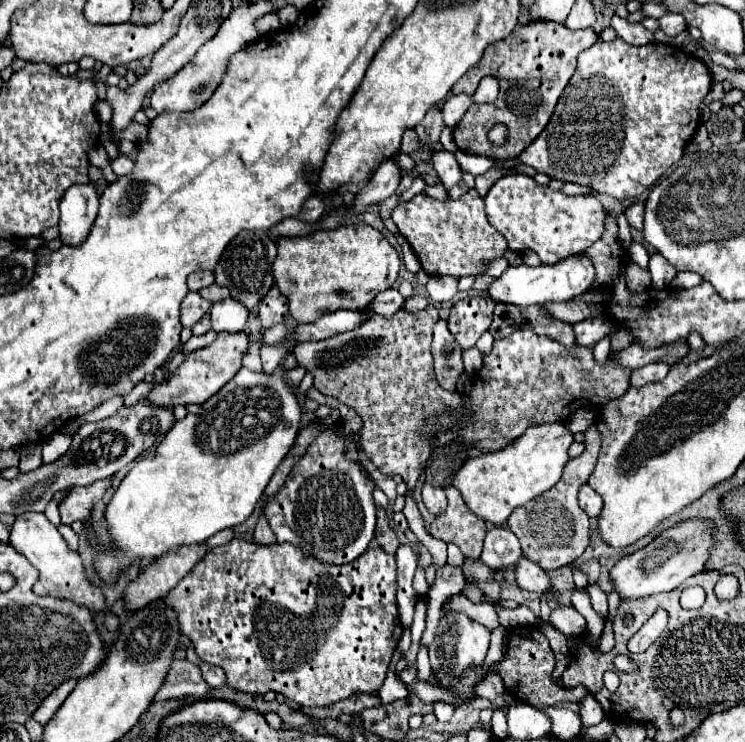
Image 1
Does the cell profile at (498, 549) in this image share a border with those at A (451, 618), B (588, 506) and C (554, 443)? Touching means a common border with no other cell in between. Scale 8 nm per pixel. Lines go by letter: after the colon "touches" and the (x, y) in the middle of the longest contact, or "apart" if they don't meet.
A: apart
B: apart
C: touches (495, 525)

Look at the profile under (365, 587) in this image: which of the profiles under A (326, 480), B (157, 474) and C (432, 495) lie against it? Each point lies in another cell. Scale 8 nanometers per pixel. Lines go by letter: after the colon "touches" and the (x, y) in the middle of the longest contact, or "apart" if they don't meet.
A: touches (317, 558)
B: touches (175, 549)
C: apart

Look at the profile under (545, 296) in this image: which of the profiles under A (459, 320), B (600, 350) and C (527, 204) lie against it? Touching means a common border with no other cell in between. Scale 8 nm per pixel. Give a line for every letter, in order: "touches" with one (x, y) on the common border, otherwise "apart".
A: touches (491, 299)
B: apart
C: touches (563, 258)

